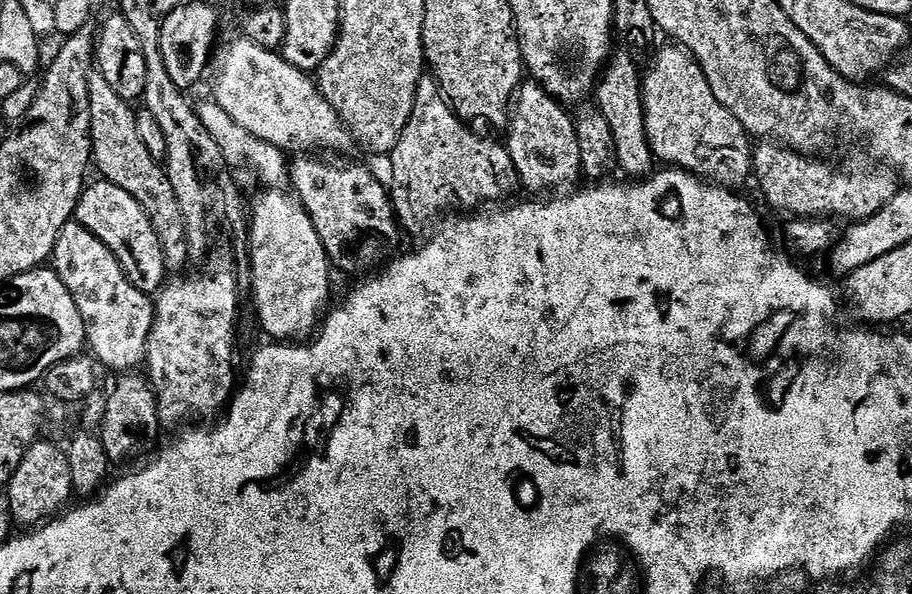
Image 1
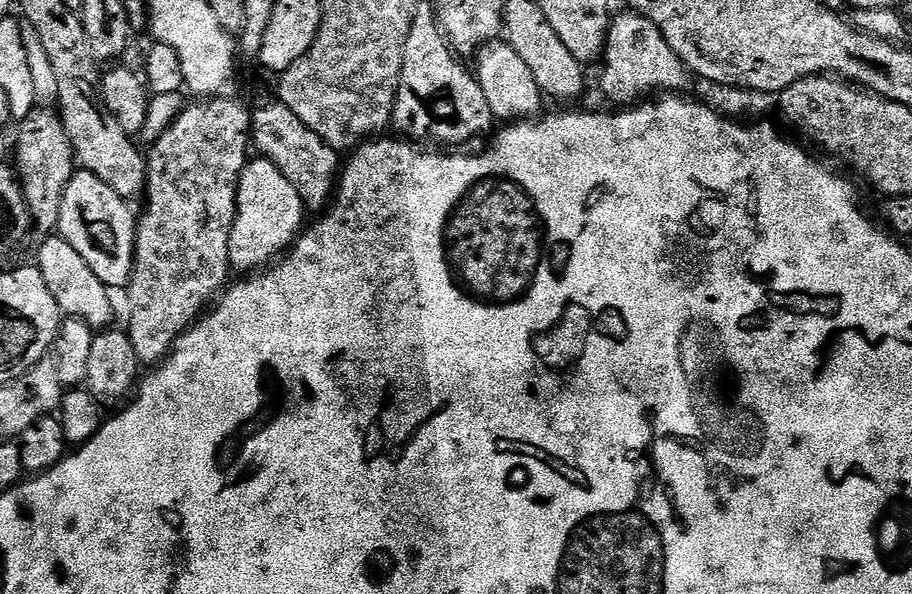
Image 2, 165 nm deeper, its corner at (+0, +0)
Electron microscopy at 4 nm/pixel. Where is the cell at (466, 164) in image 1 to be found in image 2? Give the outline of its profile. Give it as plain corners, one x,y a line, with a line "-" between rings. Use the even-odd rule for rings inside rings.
421,2
414,14
414,22
410,26
410,34
406,38
406,50
402,50
402,70
396,87
396,105
392,111
391,127
397,128
401,137
412,142
429,140
429,145
464,144
483,132
493,131
494,117
490,110
490,102
486,102
486,94
482,94
482,86
470,71
463,59
457,56
447,42
440,23
436,20
436,10
431,3

